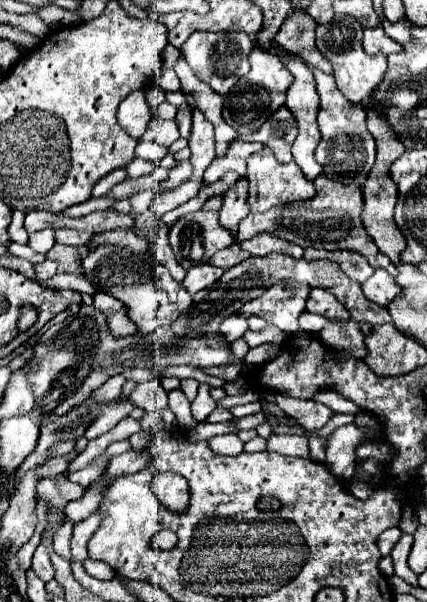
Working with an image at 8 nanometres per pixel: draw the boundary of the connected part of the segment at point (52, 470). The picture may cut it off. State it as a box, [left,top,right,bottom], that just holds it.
[38,456,70,478]

